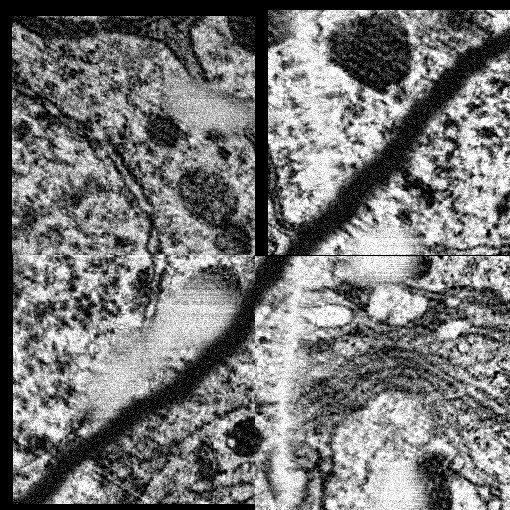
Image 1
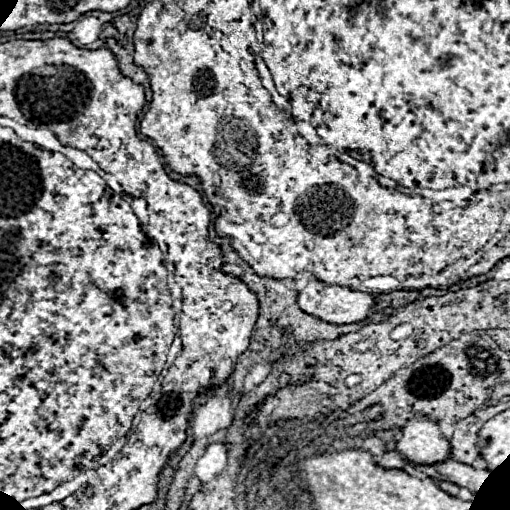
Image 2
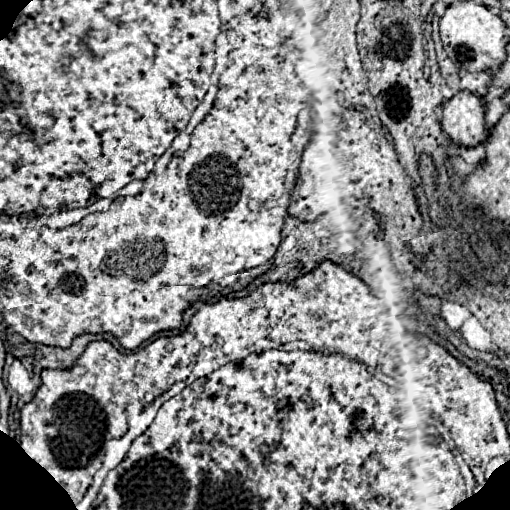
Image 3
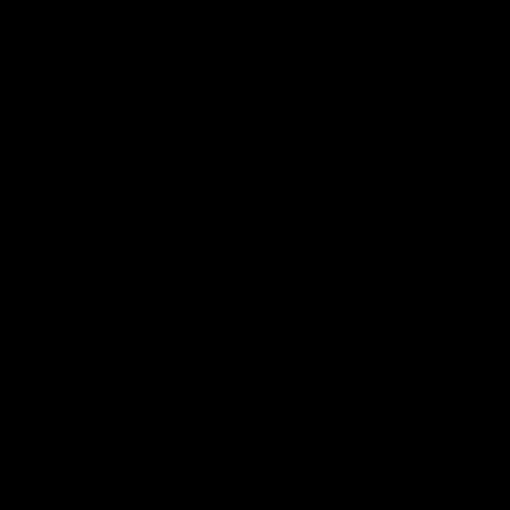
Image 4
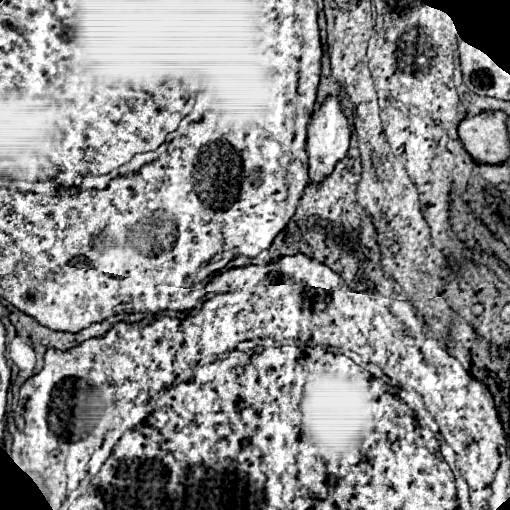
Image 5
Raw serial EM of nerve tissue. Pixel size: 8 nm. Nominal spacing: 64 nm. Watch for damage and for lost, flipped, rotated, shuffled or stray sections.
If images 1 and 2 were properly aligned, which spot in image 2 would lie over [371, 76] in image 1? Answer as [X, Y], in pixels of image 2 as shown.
[28, 193]

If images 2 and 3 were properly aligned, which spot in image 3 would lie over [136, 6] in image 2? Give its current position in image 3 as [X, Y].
[4, 334]

